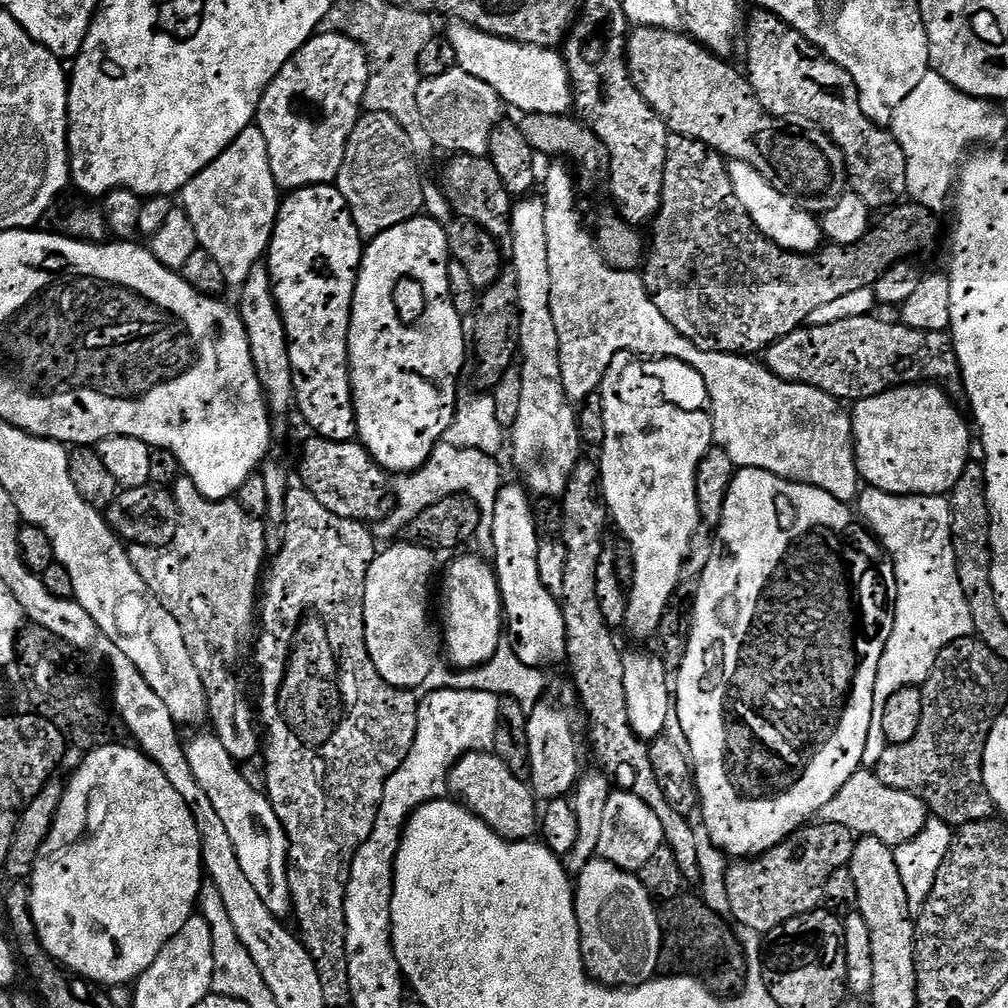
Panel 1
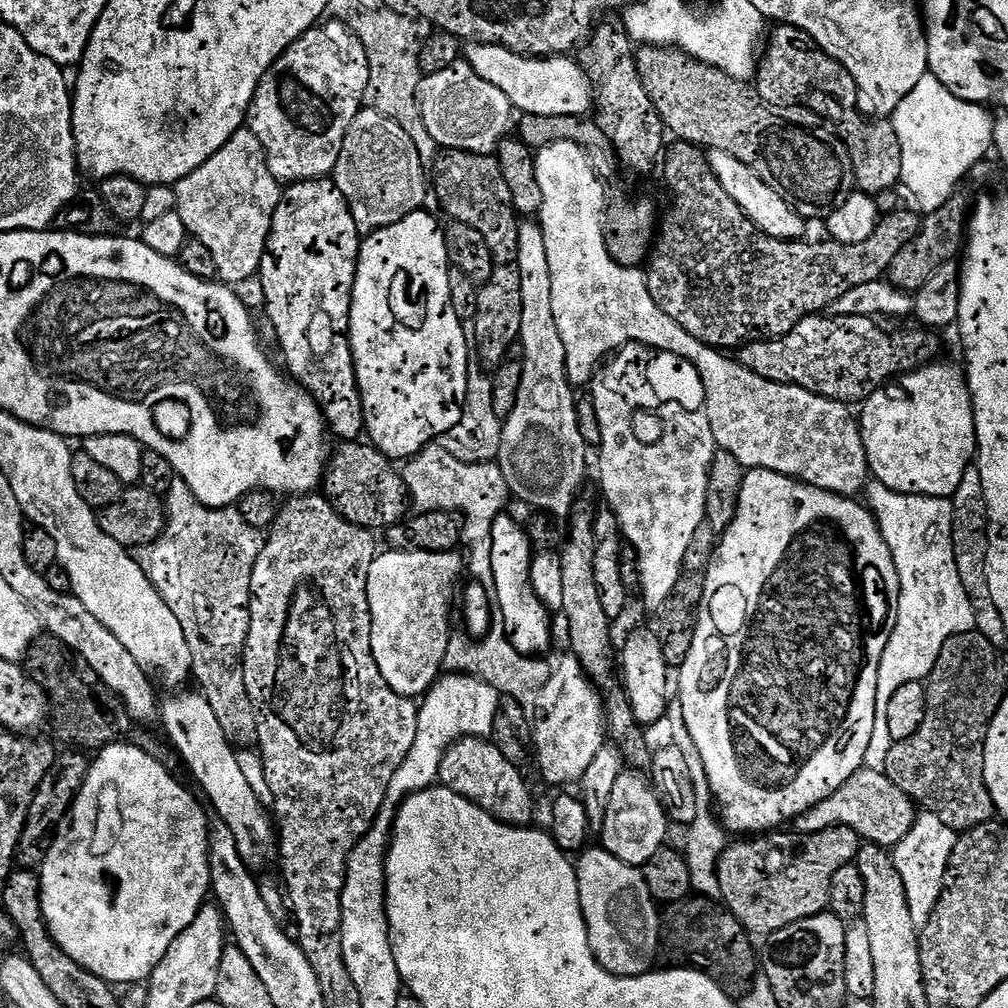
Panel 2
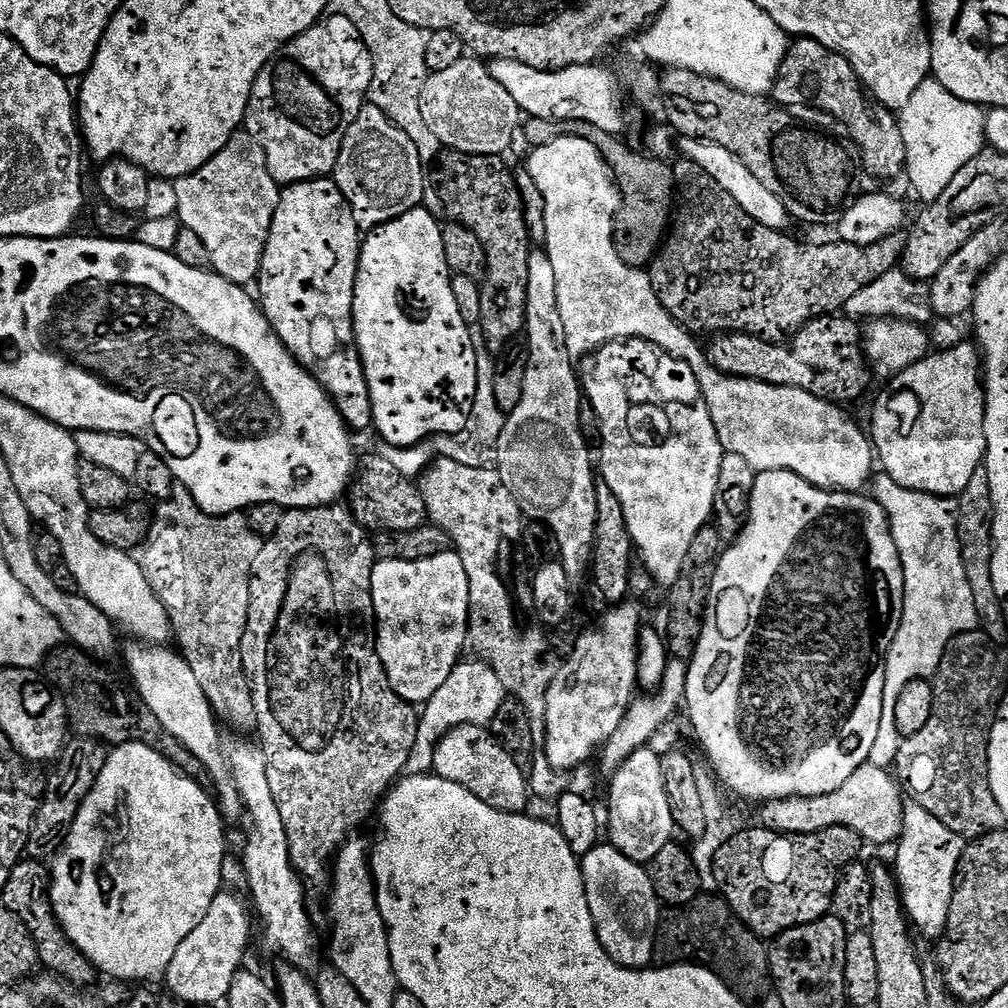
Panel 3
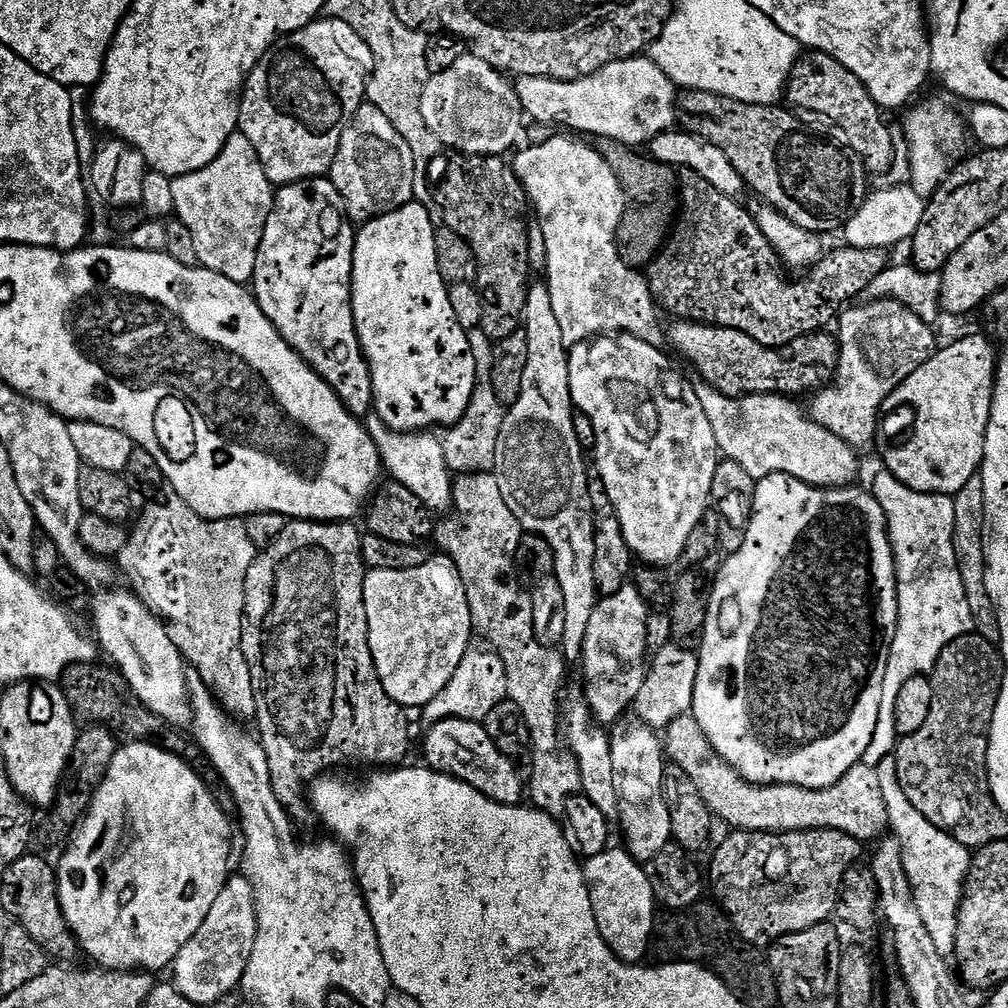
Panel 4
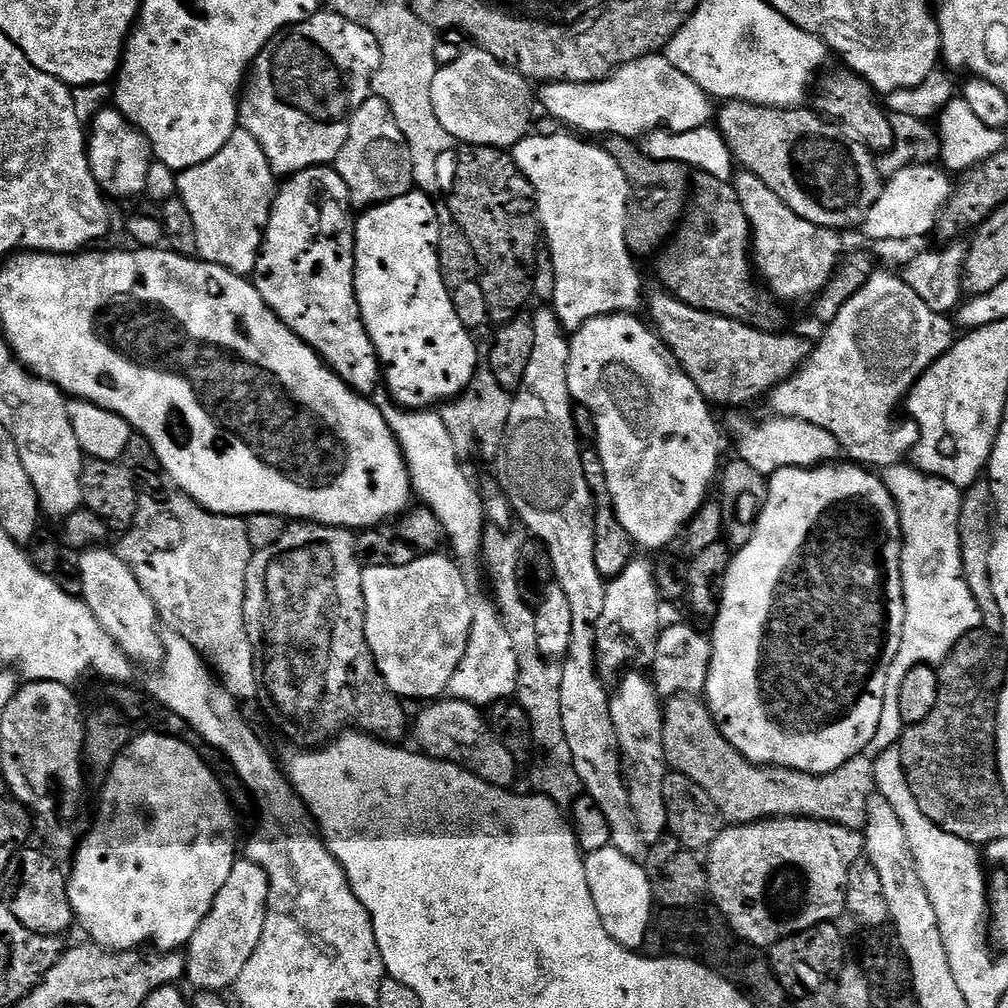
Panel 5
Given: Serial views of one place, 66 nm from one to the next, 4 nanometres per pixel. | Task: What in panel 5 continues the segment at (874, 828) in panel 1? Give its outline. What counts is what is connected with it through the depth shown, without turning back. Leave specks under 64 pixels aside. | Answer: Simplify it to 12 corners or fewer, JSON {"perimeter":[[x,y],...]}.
{"perimeter":[[707,703],[663,705],[664,759],[732,824],[863,829],[861,754],[825,776],[752,764]]}

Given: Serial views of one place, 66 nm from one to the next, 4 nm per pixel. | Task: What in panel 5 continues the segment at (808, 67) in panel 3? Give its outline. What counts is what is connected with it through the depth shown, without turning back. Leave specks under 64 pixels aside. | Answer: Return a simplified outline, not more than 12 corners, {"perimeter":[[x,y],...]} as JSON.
{"perimeter":[[851,70],[821,75],[815,111],[869,153],[890,152],[889,113]]}

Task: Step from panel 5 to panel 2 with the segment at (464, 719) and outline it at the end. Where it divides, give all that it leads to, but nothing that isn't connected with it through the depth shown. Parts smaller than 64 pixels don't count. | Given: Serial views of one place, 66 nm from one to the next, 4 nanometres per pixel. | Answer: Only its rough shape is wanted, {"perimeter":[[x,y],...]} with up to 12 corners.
{"perimeter":[[491,739],[442,758],[439,783],[503,824],[528,826],[525,773]]}

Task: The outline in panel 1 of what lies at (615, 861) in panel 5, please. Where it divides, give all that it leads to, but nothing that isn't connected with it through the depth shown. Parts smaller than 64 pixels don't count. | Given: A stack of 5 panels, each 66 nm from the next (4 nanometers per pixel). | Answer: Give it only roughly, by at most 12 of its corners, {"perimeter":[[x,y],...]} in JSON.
{"perimeter":[[593,858],[574,880],[584,968],[634,988],[660,967],[639,875]]}

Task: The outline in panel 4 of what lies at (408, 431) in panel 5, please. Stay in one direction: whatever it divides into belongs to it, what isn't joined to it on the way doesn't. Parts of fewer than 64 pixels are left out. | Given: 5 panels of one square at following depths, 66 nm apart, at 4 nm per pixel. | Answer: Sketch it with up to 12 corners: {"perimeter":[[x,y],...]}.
{"perimeter":[[376,432],[385,469],[428,509],[452,508],[440,436]]}

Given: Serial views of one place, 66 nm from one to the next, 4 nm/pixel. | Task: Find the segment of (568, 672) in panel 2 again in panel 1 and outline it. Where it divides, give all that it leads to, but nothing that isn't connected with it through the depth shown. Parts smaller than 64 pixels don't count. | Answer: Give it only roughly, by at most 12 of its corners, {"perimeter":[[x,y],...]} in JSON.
{"perimeter":[[549,702],[528,713],[528,780],[537,801],[582,775],[572,720]]}

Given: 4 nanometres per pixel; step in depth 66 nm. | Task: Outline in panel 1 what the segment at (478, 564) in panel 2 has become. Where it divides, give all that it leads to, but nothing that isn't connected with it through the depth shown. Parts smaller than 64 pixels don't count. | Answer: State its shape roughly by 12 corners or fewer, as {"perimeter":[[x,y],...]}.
{"perimeter":[[443,442],[394,480],[391,514],[374,524],[392,542],[426,506],[468,496],[479,535],[492,535],[500,463]]}

